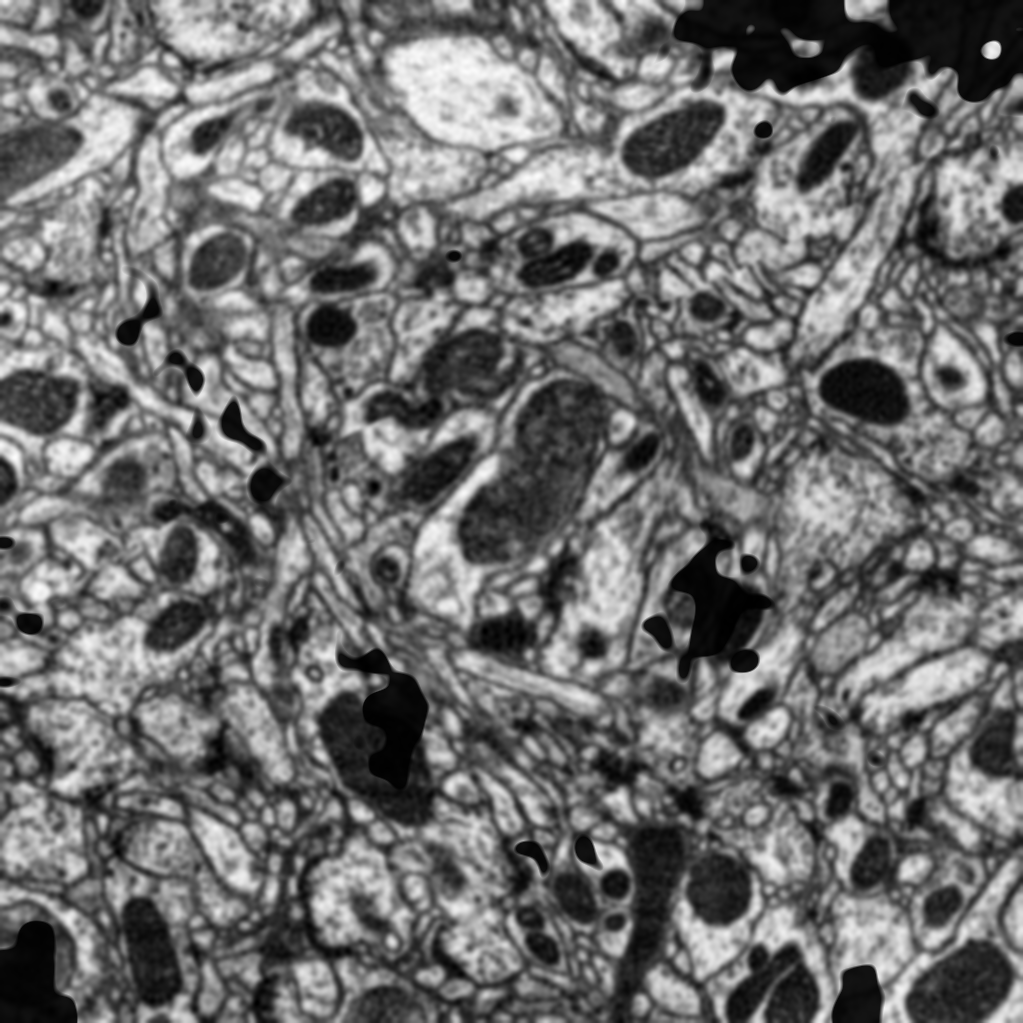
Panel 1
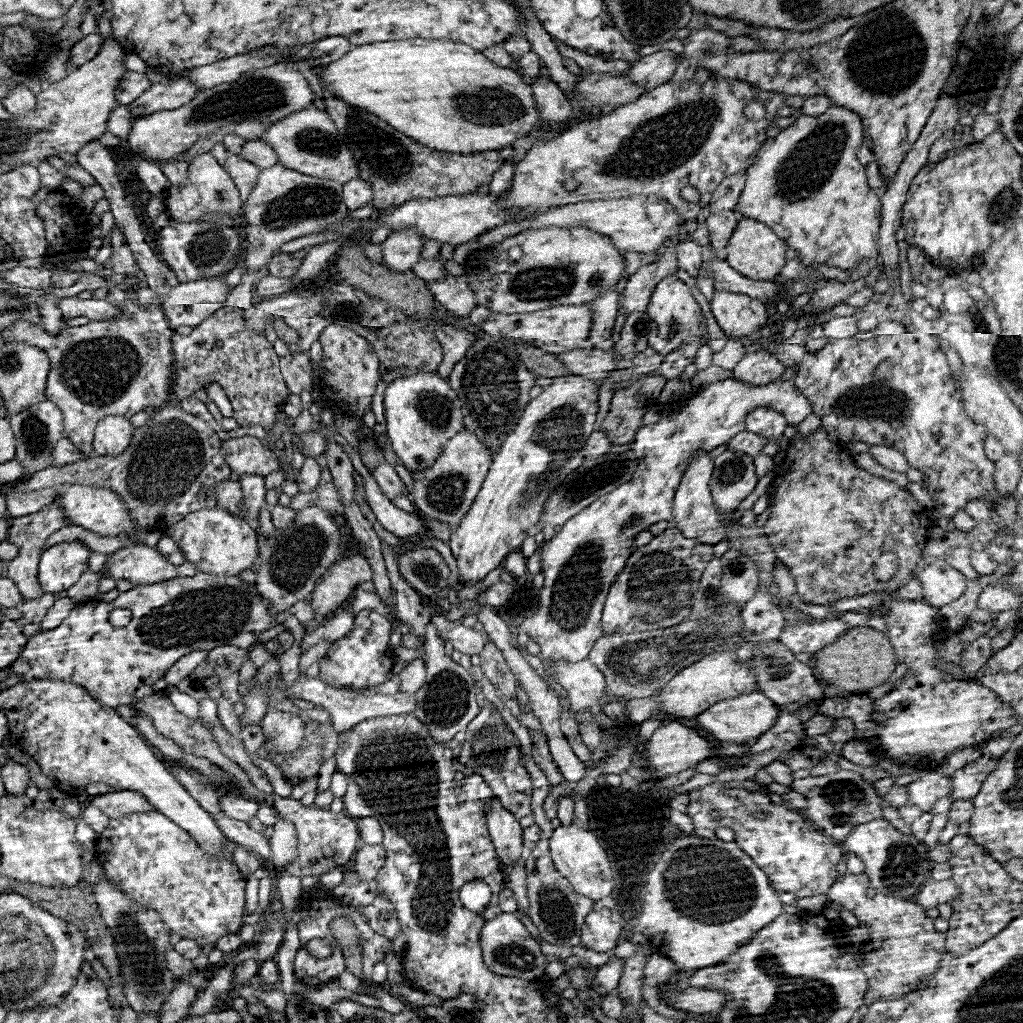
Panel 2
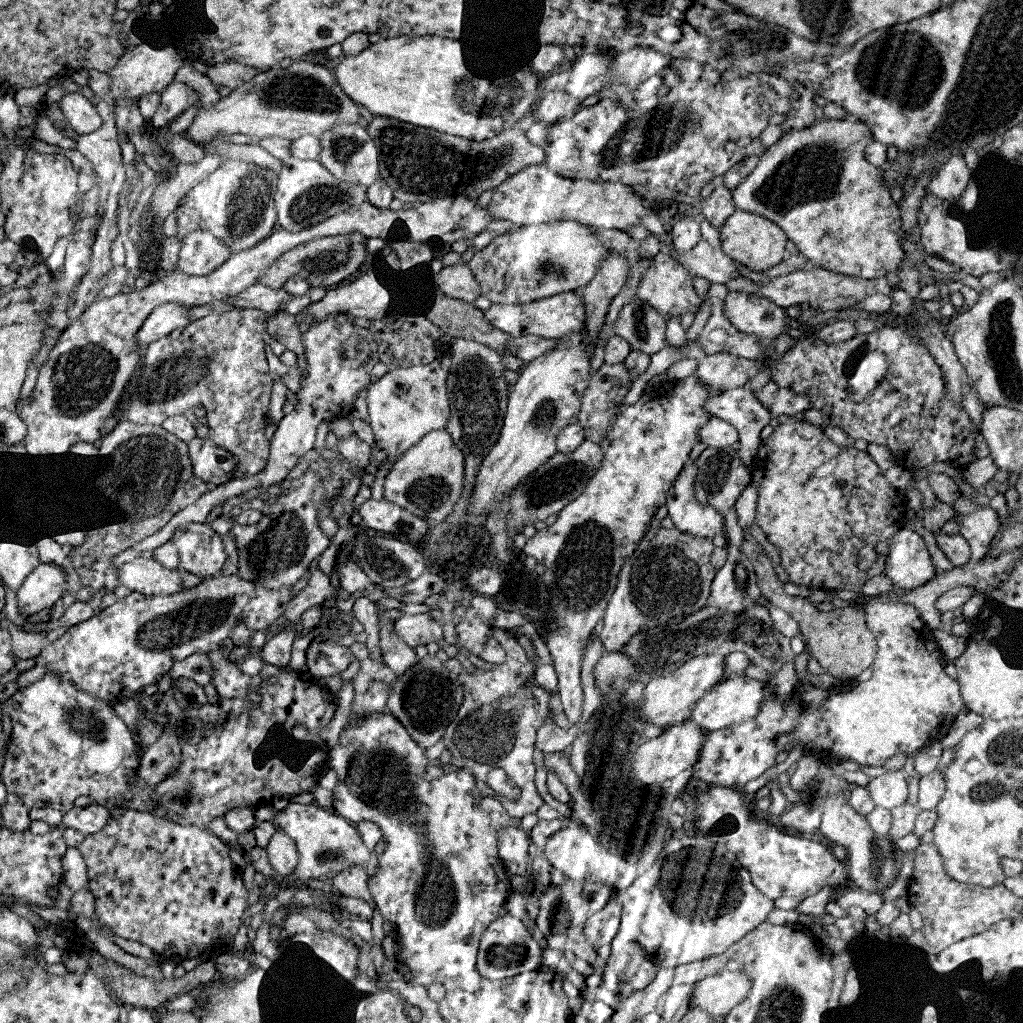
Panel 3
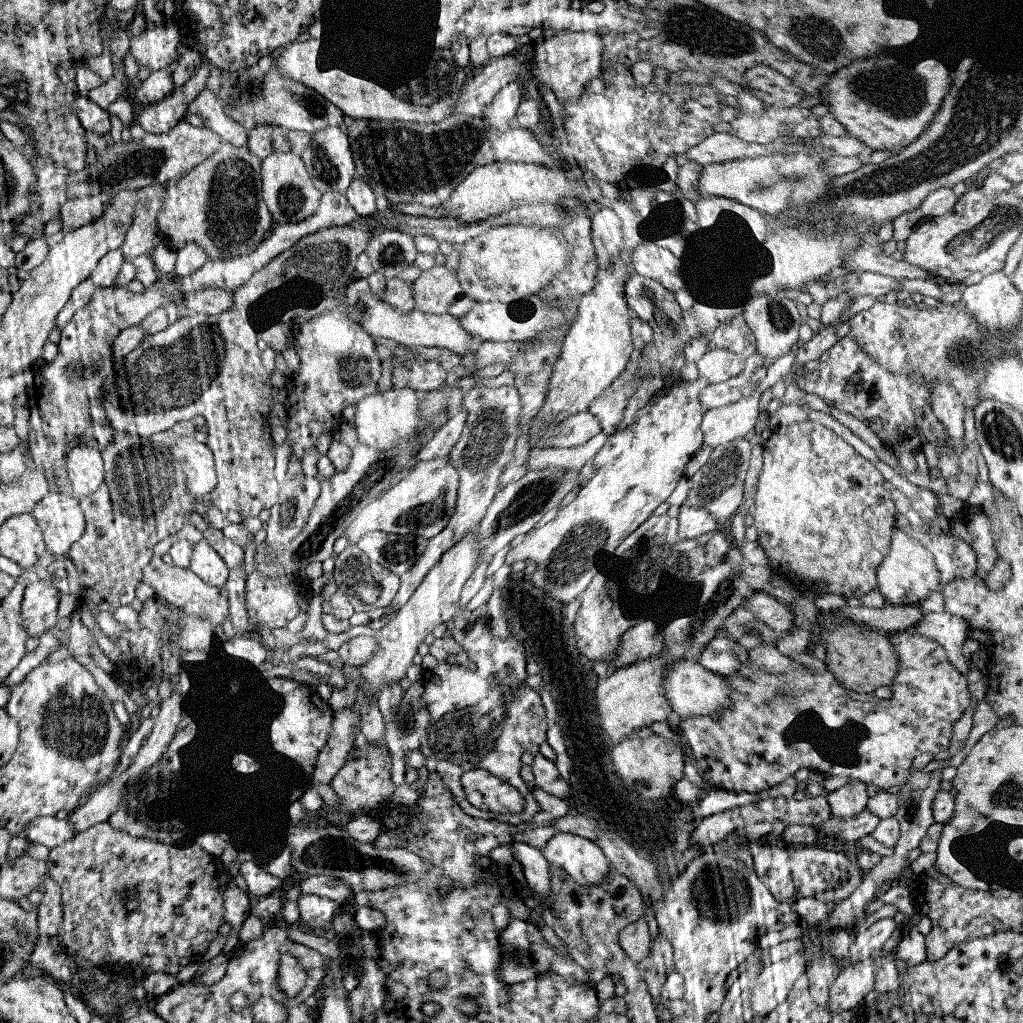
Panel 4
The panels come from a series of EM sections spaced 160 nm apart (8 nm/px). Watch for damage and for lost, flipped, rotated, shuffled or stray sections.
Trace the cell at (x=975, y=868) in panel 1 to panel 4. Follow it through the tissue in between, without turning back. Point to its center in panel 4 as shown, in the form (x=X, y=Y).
(x=959, y=914)

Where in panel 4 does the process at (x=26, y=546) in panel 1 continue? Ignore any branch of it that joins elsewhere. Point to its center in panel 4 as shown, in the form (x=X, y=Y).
(x=20, y=539)

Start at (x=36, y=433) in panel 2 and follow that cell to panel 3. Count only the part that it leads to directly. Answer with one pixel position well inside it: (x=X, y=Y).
(x=4, y=429)

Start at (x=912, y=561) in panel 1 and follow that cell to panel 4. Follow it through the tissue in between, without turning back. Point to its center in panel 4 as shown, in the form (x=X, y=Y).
(x=911, y=571)

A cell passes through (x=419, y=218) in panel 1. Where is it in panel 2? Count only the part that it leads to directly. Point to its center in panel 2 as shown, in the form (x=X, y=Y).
(x=402, y=251)

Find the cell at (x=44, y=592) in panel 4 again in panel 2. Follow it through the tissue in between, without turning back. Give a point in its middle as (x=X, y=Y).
(x=62, y=565)

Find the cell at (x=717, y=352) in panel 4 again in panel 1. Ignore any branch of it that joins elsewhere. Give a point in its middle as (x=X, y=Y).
(x=764, y=338)

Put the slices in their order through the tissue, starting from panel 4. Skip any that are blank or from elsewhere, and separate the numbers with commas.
4, 3, 2, 1

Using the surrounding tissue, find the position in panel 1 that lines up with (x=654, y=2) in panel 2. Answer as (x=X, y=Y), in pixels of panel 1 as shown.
(x=641, y=18)

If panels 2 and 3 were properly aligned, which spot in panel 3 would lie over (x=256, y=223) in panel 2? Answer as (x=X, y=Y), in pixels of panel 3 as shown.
(x=283, y=222)

